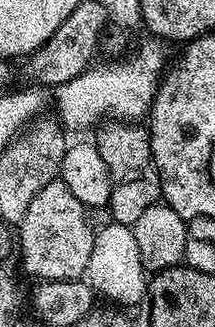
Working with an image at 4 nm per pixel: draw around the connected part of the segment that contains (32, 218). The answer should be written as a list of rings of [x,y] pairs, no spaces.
[[[59,179],[48,183],[32,200],[22,221],[16,225],[16,249],[19,254],[22,252],[23,267],[32,276],[38,277],[39,282],[77,281],[85,274],[96,232],[95,226],[90,226],[86,214],[88,214],[87,207],[82,205],[79,199],[76,199],[76,196],[72,195],[65,186],[65,183]]]

